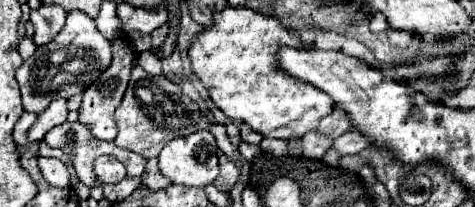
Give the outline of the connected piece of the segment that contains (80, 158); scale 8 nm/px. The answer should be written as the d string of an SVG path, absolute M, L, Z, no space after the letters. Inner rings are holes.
M62 123L58 127L52 127L44 141L50 147L58 147L64 151L64 155L72 161L80 181L84 185L94 185L96 177L94 177L94 161L102 155L102 147L110 147L112 141L100 141L96 139L82 123ZM100 143L108 143L108 145L100 145Z

